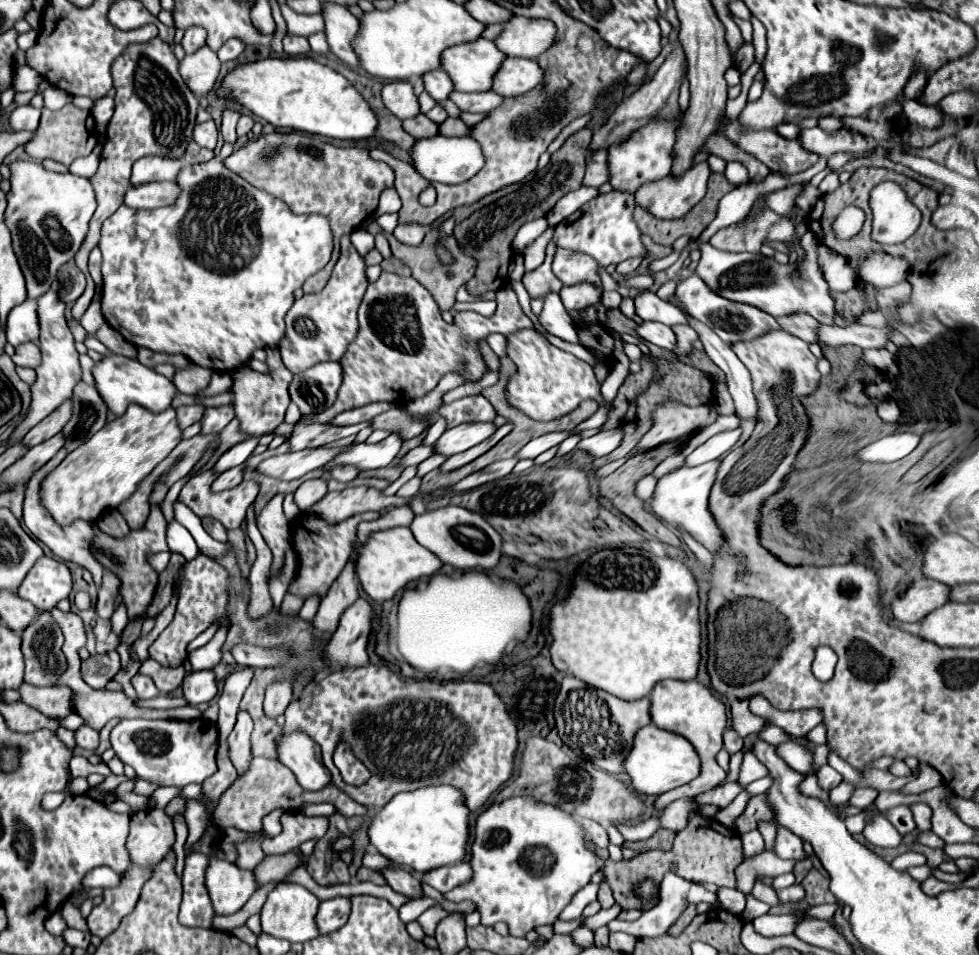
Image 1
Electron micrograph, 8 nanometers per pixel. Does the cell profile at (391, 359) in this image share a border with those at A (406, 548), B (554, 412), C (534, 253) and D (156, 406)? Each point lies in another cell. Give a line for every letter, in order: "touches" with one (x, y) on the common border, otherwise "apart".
A: apart
B: touches (518, 330)
C: apart
D: apart

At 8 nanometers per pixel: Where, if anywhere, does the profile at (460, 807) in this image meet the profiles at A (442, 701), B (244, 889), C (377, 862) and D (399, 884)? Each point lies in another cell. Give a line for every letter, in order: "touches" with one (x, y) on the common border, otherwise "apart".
A: touches (427, 785)
B: apart
C: touches (386, 858)
D: touches (407, 870)

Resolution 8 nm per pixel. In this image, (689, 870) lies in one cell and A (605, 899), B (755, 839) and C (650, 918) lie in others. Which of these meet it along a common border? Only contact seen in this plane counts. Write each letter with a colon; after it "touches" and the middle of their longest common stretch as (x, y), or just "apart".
A: touches (608, 885)
B: touches (742, 846)
C: touches (688, 880)

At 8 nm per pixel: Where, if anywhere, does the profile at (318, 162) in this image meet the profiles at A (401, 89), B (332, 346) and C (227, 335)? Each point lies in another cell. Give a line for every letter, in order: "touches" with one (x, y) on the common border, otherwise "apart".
A: apart
B: touches (340, 246)
C: touches (285, 202)

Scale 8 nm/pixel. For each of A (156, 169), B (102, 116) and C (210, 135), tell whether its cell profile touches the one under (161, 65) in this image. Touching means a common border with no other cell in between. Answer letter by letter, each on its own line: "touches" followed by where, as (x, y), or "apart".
A: touches (149, 155)
B: touches (112, 114)
C: touches (192, 132)

